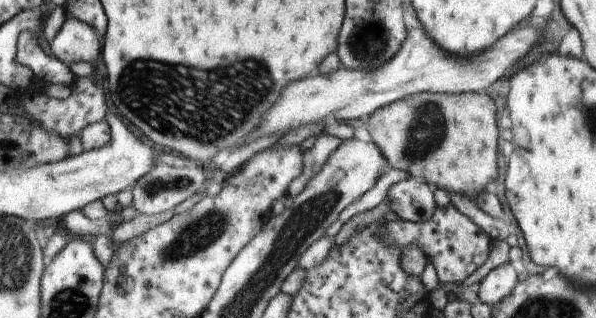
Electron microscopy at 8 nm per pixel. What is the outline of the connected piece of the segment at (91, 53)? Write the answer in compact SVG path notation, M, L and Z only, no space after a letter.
M65 18L48 44L53 57L66 65L77 61L94 63L101 50L93 27L76 18Z

